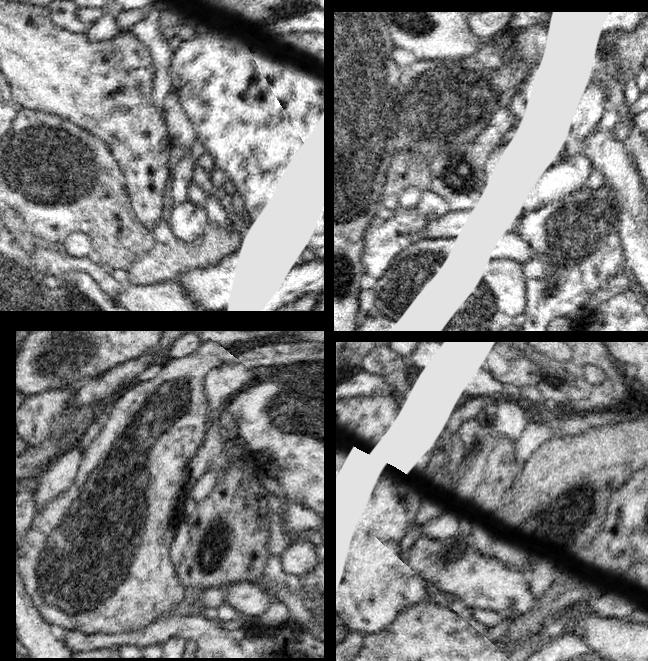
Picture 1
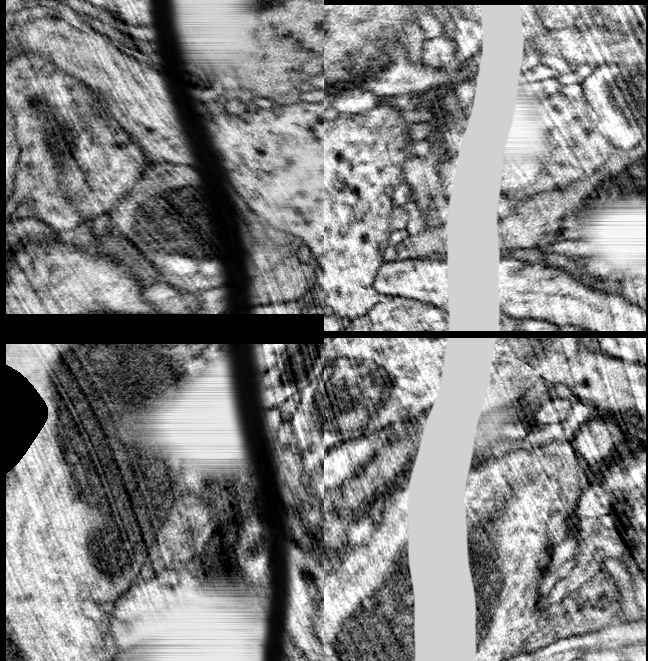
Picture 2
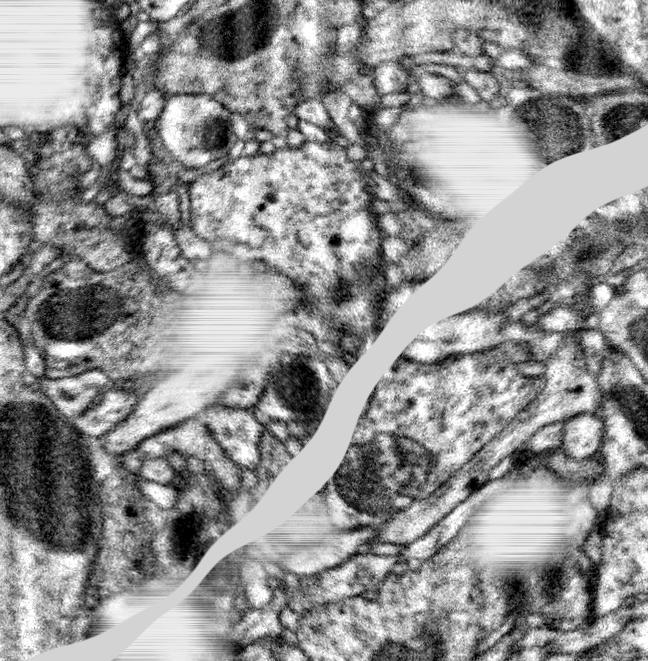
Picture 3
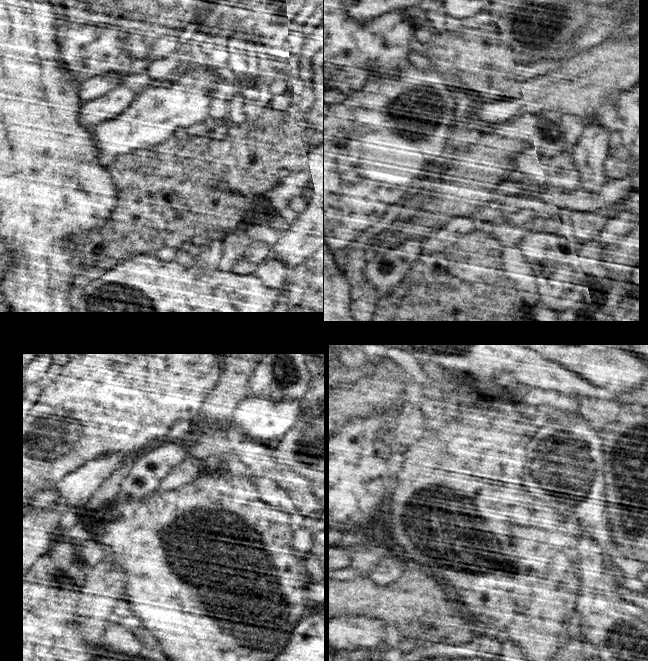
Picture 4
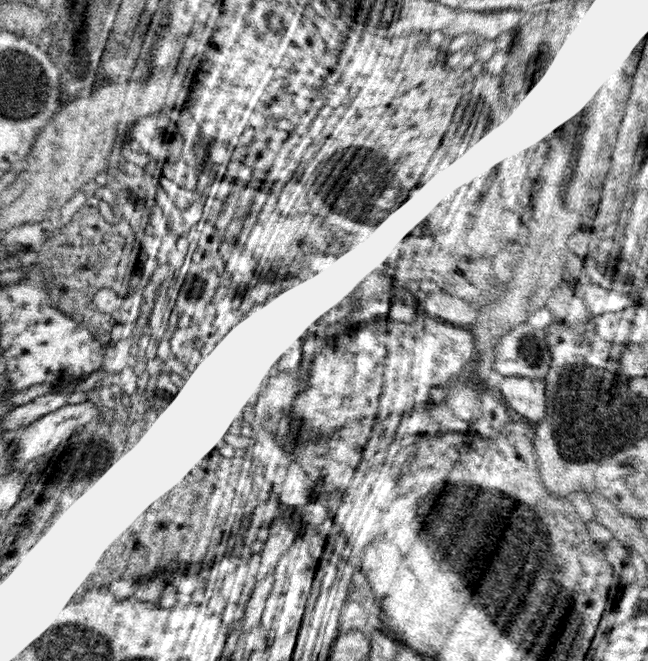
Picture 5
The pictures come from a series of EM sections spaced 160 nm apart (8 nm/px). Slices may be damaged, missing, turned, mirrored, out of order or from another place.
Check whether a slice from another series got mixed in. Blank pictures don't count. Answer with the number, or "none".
none

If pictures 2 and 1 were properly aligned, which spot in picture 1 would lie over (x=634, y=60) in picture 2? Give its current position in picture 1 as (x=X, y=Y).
(x=565, y=380)

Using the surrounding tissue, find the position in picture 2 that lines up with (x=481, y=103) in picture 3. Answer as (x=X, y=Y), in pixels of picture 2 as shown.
(x=565, y=71)

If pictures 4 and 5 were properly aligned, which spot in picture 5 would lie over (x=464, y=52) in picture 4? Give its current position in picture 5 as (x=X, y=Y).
(x=54, y=23)

